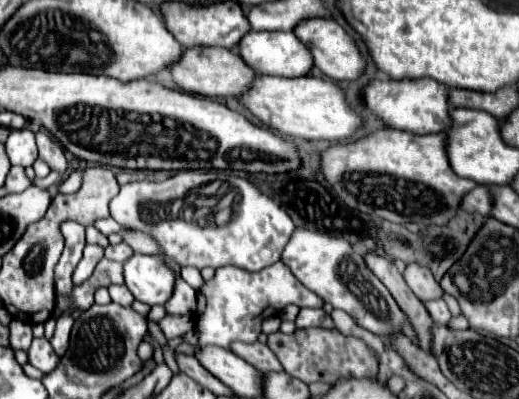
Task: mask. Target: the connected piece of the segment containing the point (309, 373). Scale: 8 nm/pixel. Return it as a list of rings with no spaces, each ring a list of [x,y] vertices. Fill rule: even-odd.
[[[295,329],[293,333],[275,331],[267,339],[267,347],[277,355],[283,369],[301,379],[303,383],[335,383],[339,377],[375,377],[379,359],[367,347],[365,341],[357,337],[341,335],[337,329]]]

